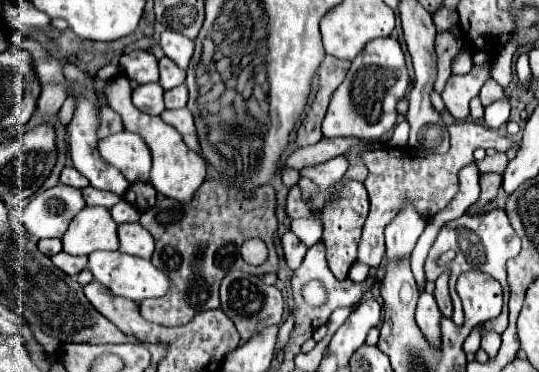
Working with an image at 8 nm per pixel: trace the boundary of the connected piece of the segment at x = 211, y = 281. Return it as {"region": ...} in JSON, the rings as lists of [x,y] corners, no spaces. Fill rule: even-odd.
{"region":[[[208,180],[196,190],[196,196],[188,204],[160,198],[148,212],[140,216],[140,224],[156,240],[152,264],[160,268],[172,284],[164,298],[140,302],[140,312],[148,322],[162,326],[182,326],[188,324],[192,316],[218,308],[218,286],[230,270],[246,270],[258,276],[278,272],[278,254],[274,248],[274,234],[278,230],[276,190],[272,186],[262,186],[258,192],[254,192],[252,198],[242,198],[220,180]],[[248,238],[262,238],[268,246],[268,260],[258,268],[248,266],[240,258],[240,246]]]}

